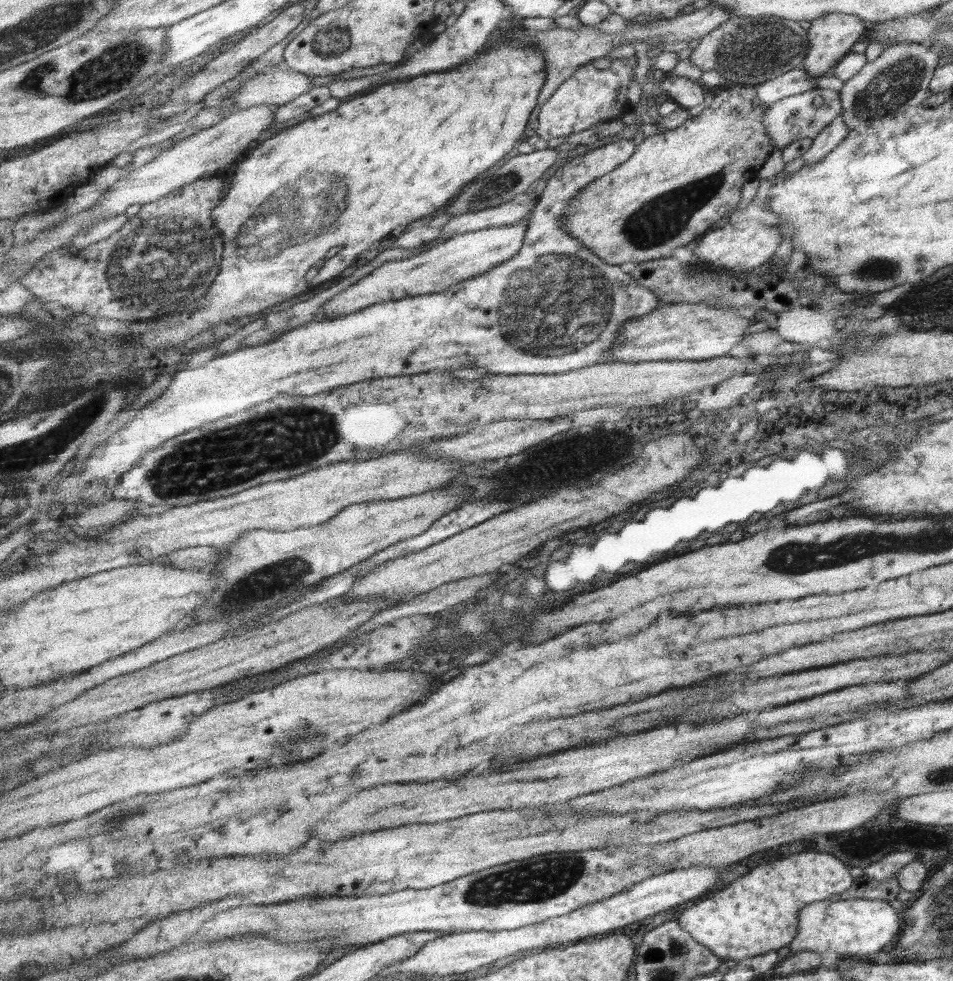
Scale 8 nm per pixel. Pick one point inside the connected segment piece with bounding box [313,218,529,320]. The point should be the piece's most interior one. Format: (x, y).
(471, 254)

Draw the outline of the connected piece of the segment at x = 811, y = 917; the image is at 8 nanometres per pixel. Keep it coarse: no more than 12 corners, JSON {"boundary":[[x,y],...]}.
{"boundary":[[825,900],[799,912],[790,953],[870,961],[901,930],[883,900]]}

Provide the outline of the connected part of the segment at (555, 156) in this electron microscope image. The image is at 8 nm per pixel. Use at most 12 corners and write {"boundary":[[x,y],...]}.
{"boundary":[[551,148],[519,154],[473,180],[447,214],[512,202],[559,161]]}

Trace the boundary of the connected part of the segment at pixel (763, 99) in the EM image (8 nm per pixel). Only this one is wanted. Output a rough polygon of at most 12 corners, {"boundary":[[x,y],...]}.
{"boundary":[[797,67],[755,85],[757,100],[768,107],[786,96],[816,88]]}

